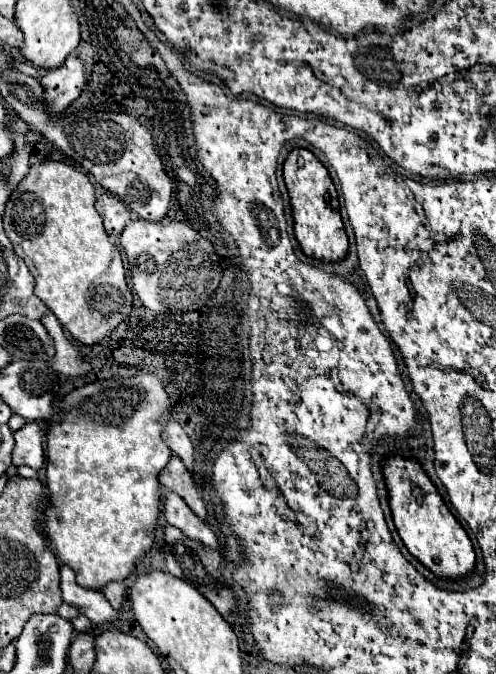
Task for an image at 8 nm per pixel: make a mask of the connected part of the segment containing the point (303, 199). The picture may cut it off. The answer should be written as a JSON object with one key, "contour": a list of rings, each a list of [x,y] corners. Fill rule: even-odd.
{"contour":[[[292,149],[284,161],[284,181],[290,193],[290,205],[294,215],[294,235],[308,257],[320,261],[342,259],[348,251],[348,237],[340,219],[340,213],[326,203],[328,191],[332,191],[332,179],[328,169],[308,149]]]}

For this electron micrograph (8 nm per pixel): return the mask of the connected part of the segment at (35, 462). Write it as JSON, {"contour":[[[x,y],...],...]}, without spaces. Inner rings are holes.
{"contour":[[[36,421],[26,423],[20,431],[14,433],[14,453],[12,453],[12,463],[18,465],[28,465],[32,469],[40,469],[44,463],[44,447],[42,447],[42,431]]]}

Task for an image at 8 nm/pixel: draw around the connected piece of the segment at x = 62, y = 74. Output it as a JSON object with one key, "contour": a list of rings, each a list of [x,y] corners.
{"contour":[[[76,53],[68,55],[68,59],[60,67],[50,69],[40,79],[40,83],[46,89],[46,103],[50,105],[50,111],[54,115],[64,111],[78,97],[78,93],[82,93],[86,81],[88,81],[86,65]]]}

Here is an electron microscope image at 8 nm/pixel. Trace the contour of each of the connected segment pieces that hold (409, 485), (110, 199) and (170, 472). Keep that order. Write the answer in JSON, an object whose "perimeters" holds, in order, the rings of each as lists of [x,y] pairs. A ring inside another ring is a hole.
{"perimeters":[[[[396,455],[384,463],[384,479],[390,491],[390,509],[396,531],[410,555],[414,555],[440,579],[462,579],[474,573],[476,553],[472,541],[450,513],[422,467],[412,459],[402,459]]],[[[102,193],[96,199],[96,211],[104,219],[104,229],[108,231],[108,235],[120,235],[122,229],[132,221],[128,207],[124,207],[120,199],[108,193]]],[[[172,455],[170,463],[160,471],[160,483],[164,487],[168,487],[170,491],[178,493],[186,505],[202,519],[206,521],[208,519],[208,509],[206,509],[206,503],[204,499],[200,497],[196,485],[194,485],[194,479],[190,475],[190,471],[184,467],[184,463],[180,463],[180,459],[176,459],[176,455]]]]}

